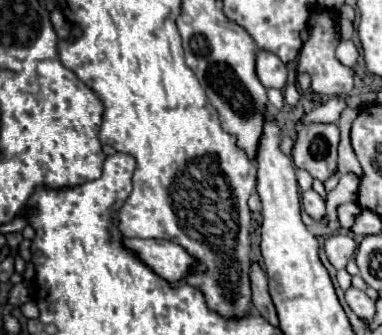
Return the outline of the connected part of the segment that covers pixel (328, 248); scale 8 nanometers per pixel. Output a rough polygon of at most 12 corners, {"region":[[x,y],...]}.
{"region":[[347,233],[325,241],[325,253],[335,269],[345,269],[357,243]]}

